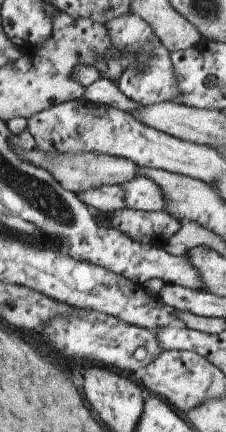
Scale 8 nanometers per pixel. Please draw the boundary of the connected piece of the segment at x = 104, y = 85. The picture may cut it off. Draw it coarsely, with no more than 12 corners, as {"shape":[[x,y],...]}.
{"shape":[[104,77],[85,87],[82,97],[131,114],[141,104],[126,98]]}

